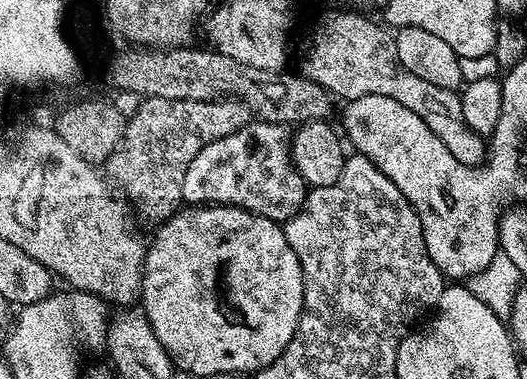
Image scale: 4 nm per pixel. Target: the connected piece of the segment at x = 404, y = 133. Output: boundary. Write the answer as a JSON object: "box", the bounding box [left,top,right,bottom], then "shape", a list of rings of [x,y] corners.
{"box":[343,94,501,280],"shape":[[[366,94],[350,99],[344,106],[347,106],[343,110],[346,141],[351,141],[358,153],[368,158],[385,176],[392,178],[397,188],[401,188],[405,200],[409,200],[421,220],[433,264],[437,264],[442,274],[451,280],[465,280],[485,269],[501,250],[500,207],[493,205],[492,198],[463,194],[463,198],[467,198],[483,218],[475,218],[475,222],[447,222],[447,218],[439,218],[439,214],[435,214],[435,186],[439,186],[439,174],[443,174],[443,170],[447,170],[447,174],[459,174],[459,170],[451,170],[456,162],[447,162],[449,148],[443,150],[445,144],[426,126],[425,120],[389,96]]]}

